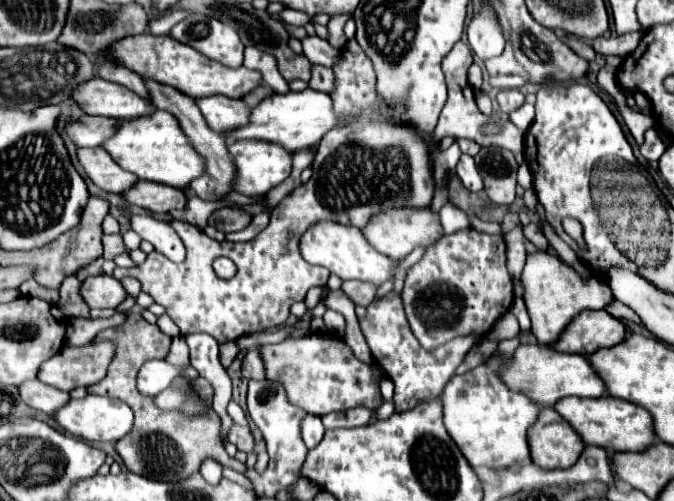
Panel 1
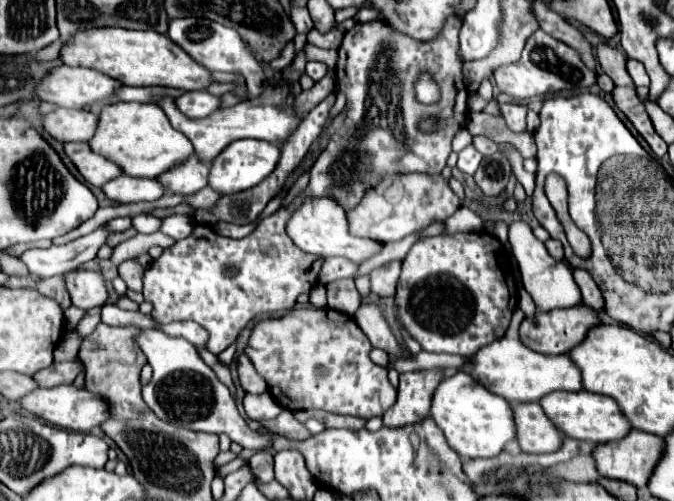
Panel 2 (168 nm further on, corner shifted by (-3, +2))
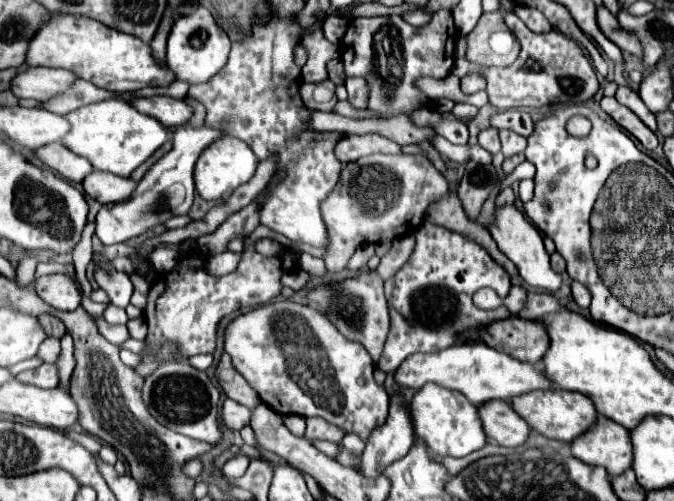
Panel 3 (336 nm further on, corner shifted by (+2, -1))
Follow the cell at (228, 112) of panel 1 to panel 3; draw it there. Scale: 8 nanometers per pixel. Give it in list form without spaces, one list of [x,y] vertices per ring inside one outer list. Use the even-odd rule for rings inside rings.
[[[173,96],[137,98],[137,100],[133,100],[133,106],[139,108],[139,112],[157,118],[167,128],[187,124],[193,116],[193,108],[185,100],[179,100]]]

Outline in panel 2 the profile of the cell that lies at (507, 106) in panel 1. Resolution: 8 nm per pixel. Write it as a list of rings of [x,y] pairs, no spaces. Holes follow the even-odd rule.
[[[504,103],[500,105],[502,117],[506,119],[506,125],[514,133],[524,133],[526,131],[526,105],[514,105],[514,103]]]

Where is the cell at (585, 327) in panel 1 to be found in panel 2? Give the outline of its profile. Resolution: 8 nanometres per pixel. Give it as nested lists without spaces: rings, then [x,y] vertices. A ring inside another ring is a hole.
[[[576,305],[570,309],[552,309],[548,313],[536,311],[536,315],[532,319],[524,319],[520,323],[518,333],[520,333],[520,341],[528,349],[534,349],[536,353],[544,353],[544,355],[562,355],[562,353],[568,353],[572,347],[576,347],[588,333],[588,329],[598,323],[600,321],[598,321],[598,315],[594,309],[590,309],[586,305]]]

